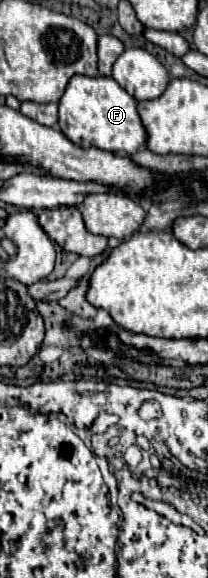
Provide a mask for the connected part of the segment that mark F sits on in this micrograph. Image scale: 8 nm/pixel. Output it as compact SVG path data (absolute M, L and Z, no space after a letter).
M74 76L58 102L58 124L66 138L82 148L100 148L114 154L136 154L146 146L148 132L138 114L138 102L114 78Z

